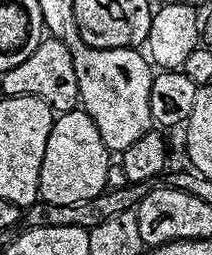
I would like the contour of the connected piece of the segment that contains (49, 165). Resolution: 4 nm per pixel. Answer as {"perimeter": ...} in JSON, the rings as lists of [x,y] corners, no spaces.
{"perimeter":[[[85,110],[62,111],[54,118],[51,133],[47,137],[47,149],[43,149],[43,165],[39,169],[40,198],[53,205],[75,205],[87,201],[106,190],[107,171],[111,166],[111,152],[105,147],[95,121]]]}

